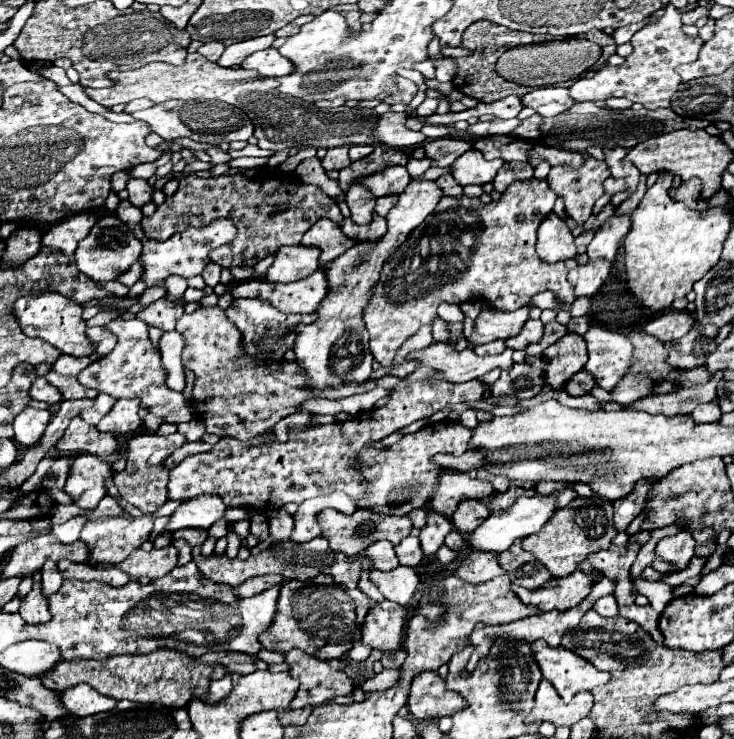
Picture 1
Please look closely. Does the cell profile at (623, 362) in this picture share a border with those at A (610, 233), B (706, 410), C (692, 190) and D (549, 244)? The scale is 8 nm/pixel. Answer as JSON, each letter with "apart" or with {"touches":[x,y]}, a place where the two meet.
{"A":"apart","B":"apart","C":"apart","D":"apart"}

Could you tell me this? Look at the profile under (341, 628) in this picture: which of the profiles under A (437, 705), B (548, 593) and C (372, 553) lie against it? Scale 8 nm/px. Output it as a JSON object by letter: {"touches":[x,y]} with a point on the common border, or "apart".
{"A":"apart","B":"apart","C":"apart"}

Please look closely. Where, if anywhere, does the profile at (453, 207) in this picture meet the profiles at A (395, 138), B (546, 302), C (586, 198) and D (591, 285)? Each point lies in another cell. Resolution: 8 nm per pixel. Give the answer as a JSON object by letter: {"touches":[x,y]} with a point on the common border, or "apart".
{"A":"apart","B":{"touches":[541,292]},"C":{"touches":[551,187]},"D":{"touches":[570,284]}}

